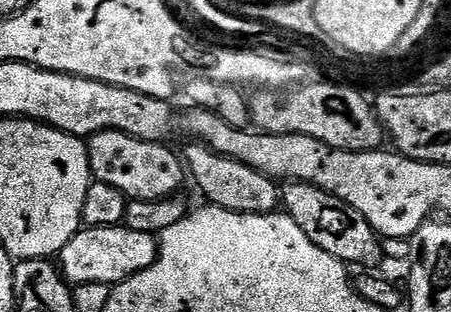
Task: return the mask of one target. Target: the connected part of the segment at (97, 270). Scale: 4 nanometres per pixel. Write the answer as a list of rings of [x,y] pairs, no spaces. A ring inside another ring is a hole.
[[[122,224],[113,227],[80,228],[58,253],[57,264],[72,286],[81,283],[105,283],[114,287],[145,271],[158,258],[159,242],[156,234],[133,231]]]

